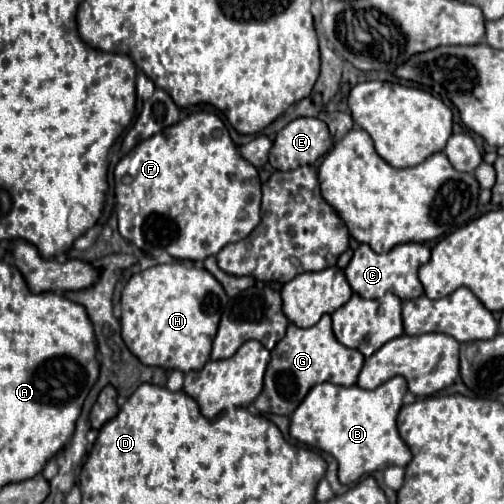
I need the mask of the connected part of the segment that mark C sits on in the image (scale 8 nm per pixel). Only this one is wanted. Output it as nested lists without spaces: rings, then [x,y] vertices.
[[[406,242],[394,246],[388,254],[376,254],[366,244],[360,244],[354,250],[350,264],[346,266],[344,274],[348,284],[356,294],[362,298],[382,298],[386,292],[396,294],[400,300],[412,300],[424,294],[424,288],[418,280],[418,266],[430,258],[430,248],[418,242]]]

